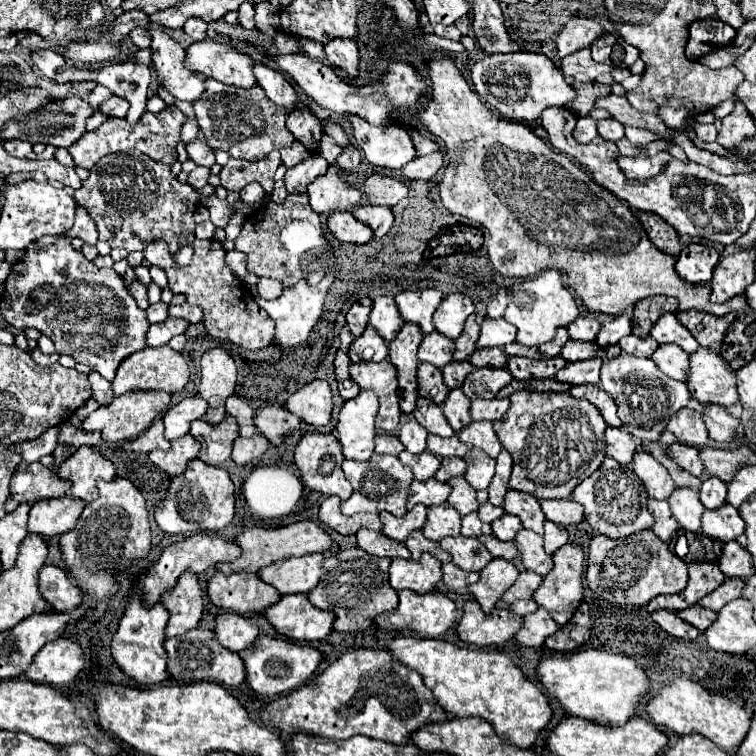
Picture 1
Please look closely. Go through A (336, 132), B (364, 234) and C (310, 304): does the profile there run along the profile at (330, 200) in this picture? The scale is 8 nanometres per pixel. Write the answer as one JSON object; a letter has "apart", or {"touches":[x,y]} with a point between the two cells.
{"A":"apart","B":{"touches":[339,210]},"C":"apart"}

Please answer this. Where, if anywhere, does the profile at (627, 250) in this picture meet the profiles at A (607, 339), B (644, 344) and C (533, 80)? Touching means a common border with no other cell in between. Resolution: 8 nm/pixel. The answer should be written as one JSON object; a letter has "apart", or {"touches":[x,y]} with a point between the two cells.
{"A":{"touches":[623,314]},"B":"apart","C":{"touches":[479,95]}}

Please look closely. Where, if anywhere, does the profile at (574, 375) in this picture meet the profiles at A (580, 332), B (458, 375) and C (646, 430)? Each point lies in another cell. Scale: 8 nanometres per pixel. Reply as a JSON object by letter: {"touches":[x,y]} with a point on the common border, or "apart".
{"A":"apart","B":"apart","C":{"touches":[599,371]}}

